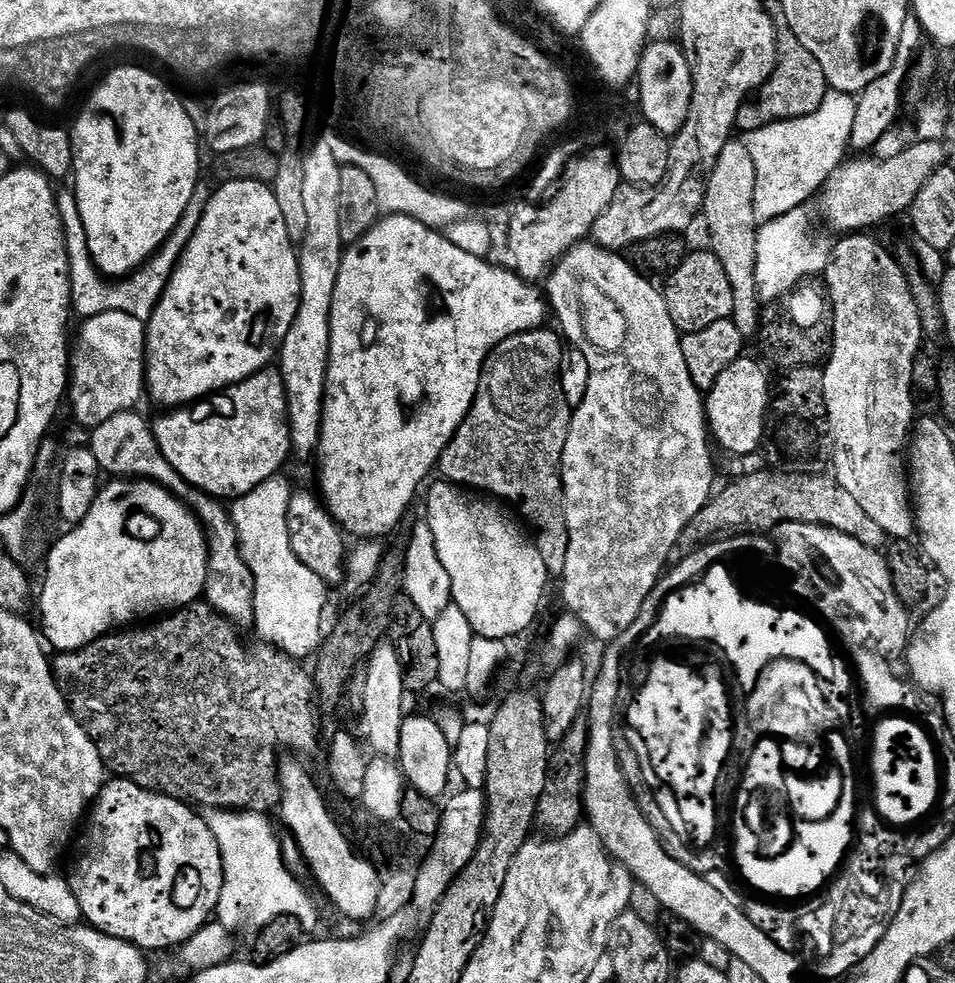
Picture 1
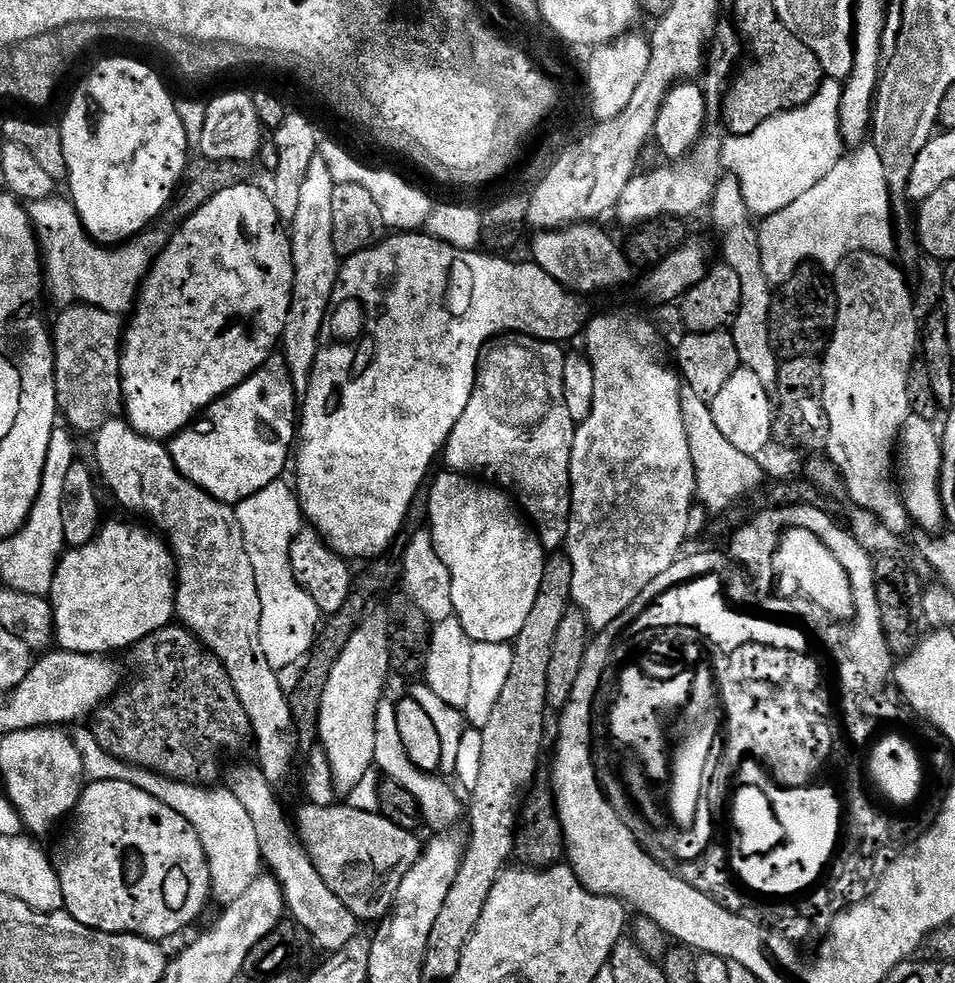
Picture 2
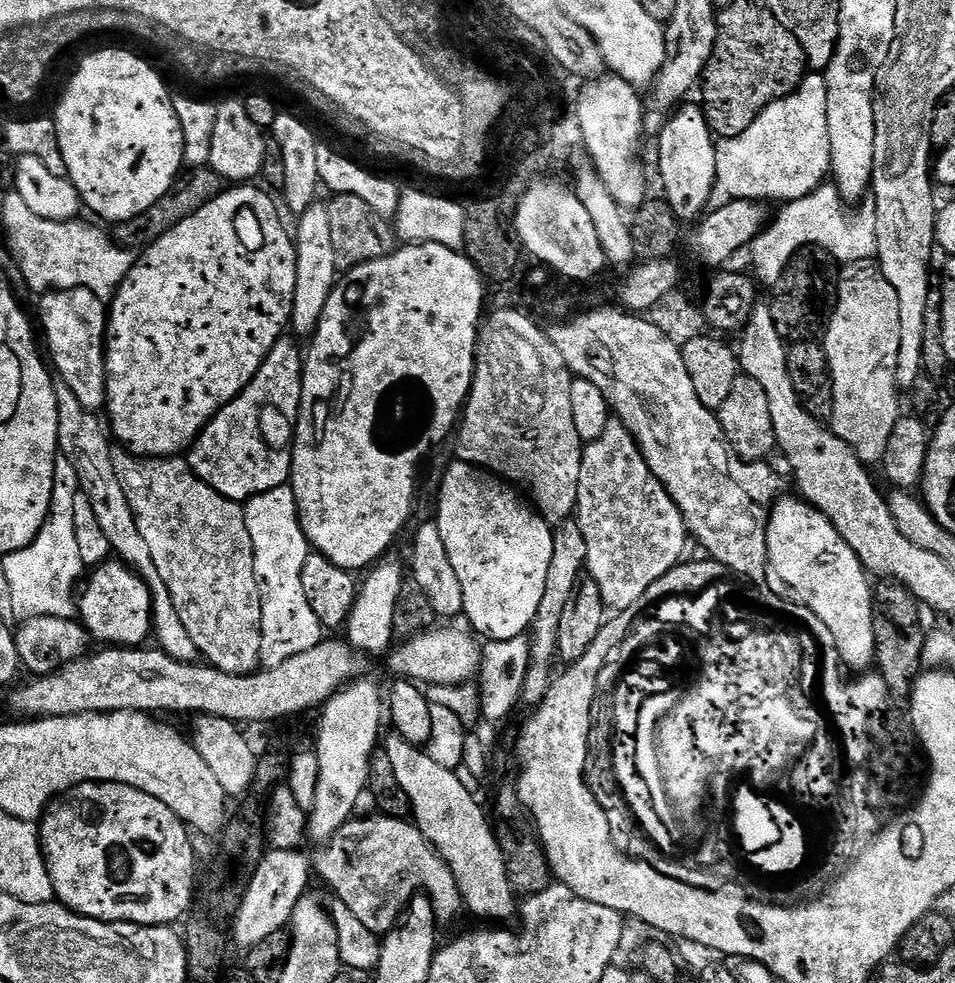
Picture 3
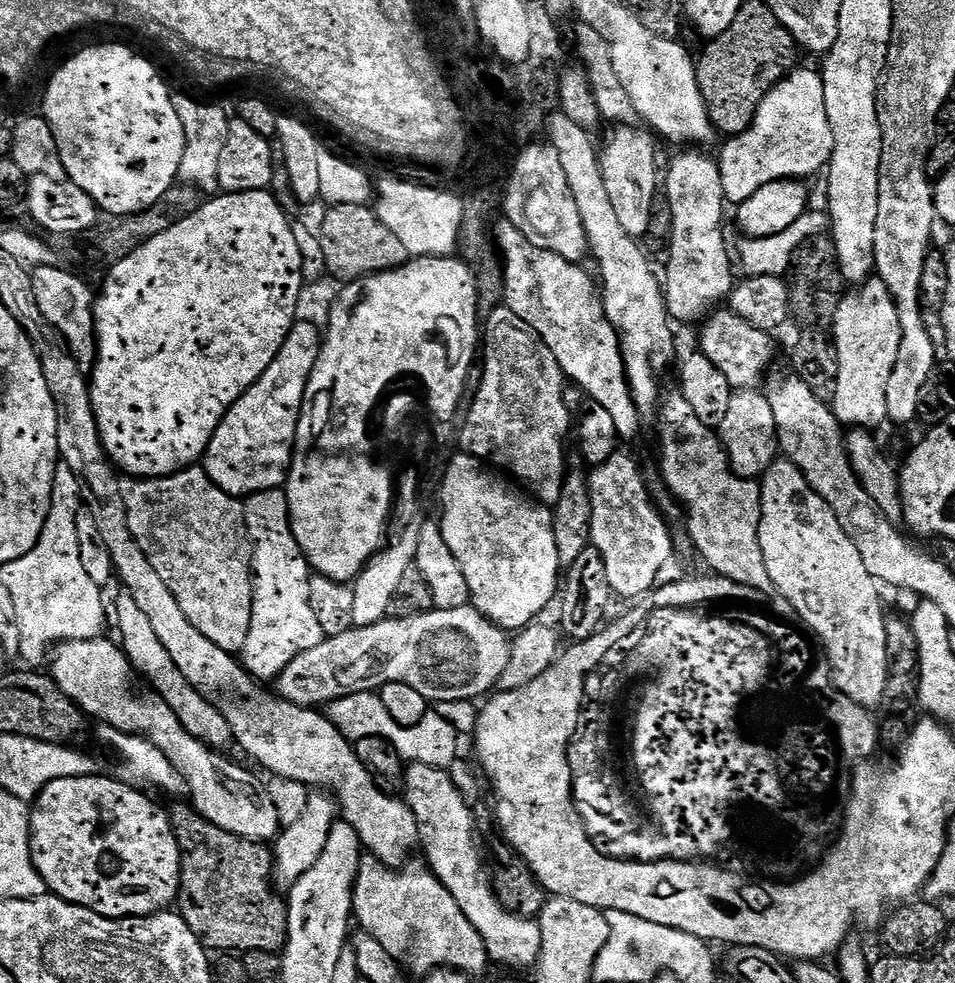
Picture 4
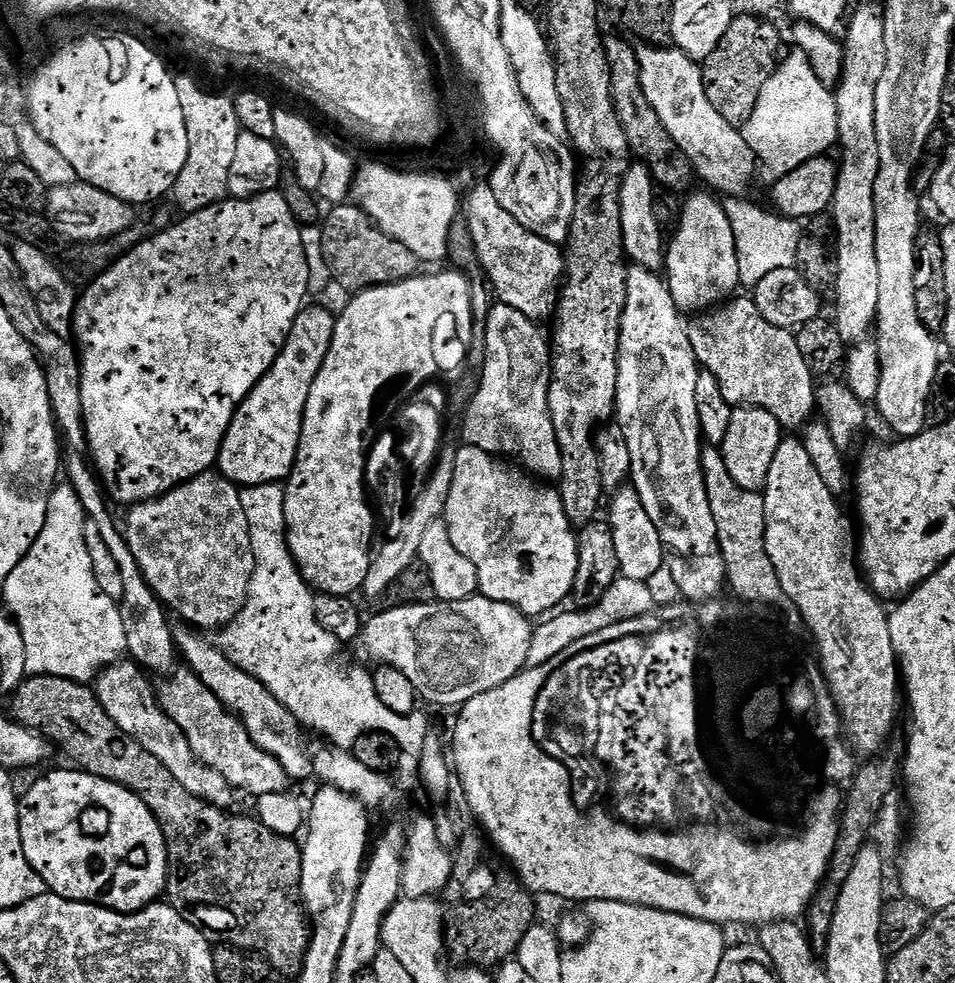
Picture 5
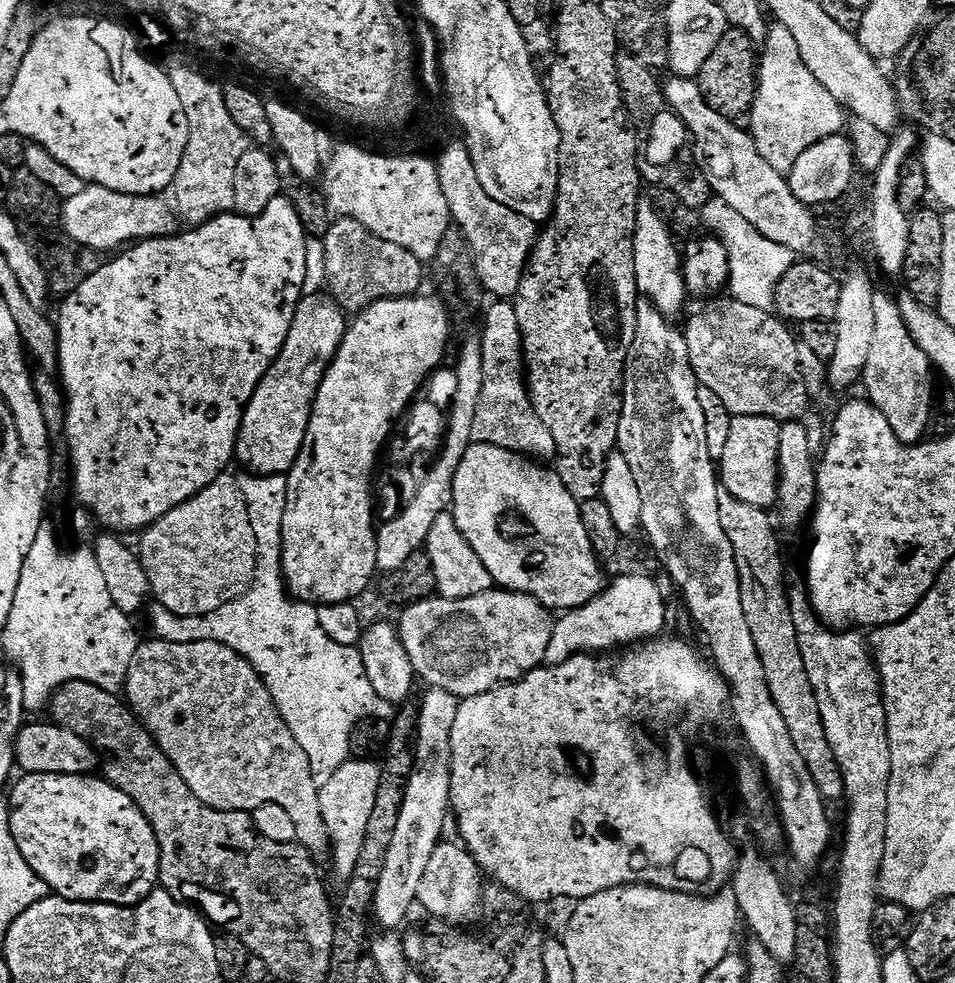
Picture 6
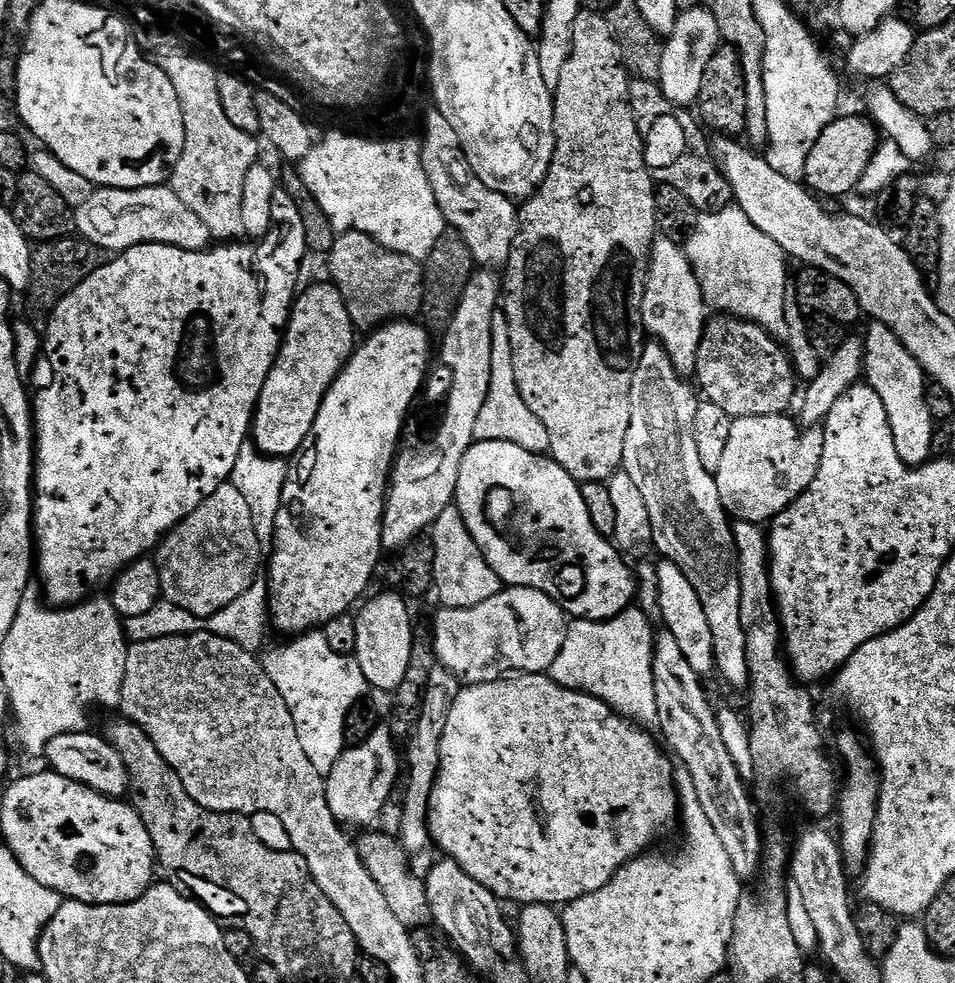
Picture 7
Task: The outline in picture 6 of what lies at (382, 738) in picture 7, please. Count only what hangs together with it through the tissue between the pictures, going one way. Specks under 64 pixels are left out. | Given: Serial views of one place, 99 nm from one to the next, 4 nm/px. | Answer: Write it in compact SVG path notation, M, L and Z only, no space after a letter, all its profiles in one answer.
M349 758L333 776L327 777L319 785L322 818L326 822L328 839L331 841L332 864L341 876L341 881L349 881L354 874L354 868L358 866L359 851L363 849L363 840L366 838L366 830L378 795L381 769L375 759Z

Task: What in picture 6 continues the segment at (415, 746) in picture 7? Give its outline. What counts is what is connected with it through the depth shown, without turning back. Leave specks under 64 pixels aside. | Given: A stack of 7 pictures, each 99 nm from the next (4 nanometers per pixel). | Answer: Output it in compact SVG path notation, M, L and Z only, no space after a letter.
M428 688L424 701L419 701L420 717L416 744L416 764L405 788L405 801L394 831L394 840L386 854L382 876L376 882L376 896L373 898L374 916L385 924L385 929L396 930L417 903L422 874L430 863L430 854L442 842L444 823L449 823L452 807L452 747L450 734L458 718L461 697L441 688Z

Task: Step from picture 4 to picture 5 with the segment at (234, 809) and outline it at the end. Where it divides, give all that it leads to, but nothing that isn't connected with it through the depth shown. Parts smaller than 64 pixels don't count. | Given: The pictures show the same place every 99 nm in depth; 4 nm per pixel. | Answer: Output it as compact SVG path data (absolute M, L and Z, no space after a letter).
M121 662L111 665L95 681L94 691L116 725L133 736L146 750L150 750L150 754L154 754L154 758L158 758L158 762L162 762L162 766L166 766L166 770L170 770L170 774L174 774L174 778L178 778L178 782L182 782L182 786L186 786L190 794L213 804L215 808L231 809L234 795L232 784L226 782L226 778L222 778L222 774L218 774L213 768L200 763L194 750L190 750L190 742L178 722L174 722L174 718L170 718L170 714L162 710L157 689L154 684L152 688L147 678L149 679L145 669L139 664Z

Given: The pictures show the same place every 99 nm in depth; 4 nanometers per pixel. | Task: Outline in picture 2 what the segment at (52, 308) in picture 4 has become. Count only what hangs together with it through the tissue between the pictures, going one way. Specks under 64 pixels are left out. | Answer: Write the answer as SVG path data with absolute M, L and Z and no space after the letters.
M68 306L61 312L64 313L57 318L56 328L54 324L56 407L69 429L94 434L107 420L119 417L122 412L122 320L120 316L87 306Z

